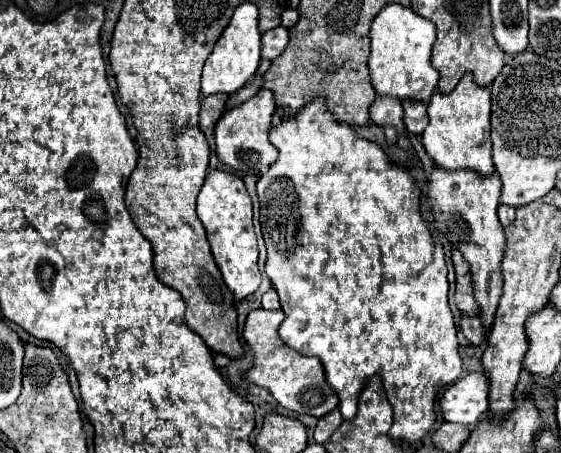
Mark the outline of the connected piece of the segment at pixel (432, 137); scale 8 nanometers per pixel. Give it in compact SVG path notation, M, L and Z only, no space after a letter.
M465 73L463 79L453 89L453 93L449 95L435 93L431 97L427 105L427 115L429 115L429 125L423 131L423 147L427 149L435 165L447 171L473 169L479 175L495 173L491 159L491 139L489 139L489 131L491 131L489 87L479 87L473 81L473 75Z

